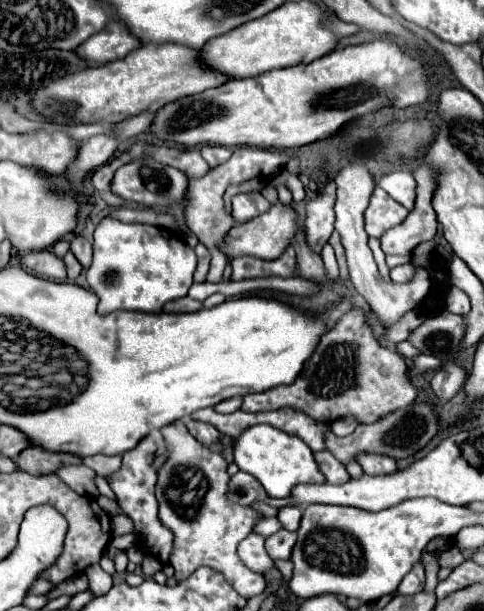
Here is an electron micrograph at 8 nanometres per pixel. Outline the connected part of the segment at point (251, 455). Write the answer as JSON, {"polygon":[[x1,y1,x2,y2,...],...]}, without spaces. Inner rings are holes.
{"polygon":[[253,425,233,441,233,461,237,467,261,481,269,497,285,497,297,483,325,483,311,449,291,435,269,425]]}

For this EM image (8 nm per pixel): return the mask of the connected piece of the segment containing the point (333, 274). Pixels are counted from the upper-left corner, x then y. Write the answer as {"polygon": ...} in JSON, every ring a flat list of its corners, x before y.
{"polygon":[[327,243,321,251,321,257,323,257,323,263,325,263,325,269,327,269,327,275,331,279,339,279,339,267,337,267,337,259,335,259,335,253,333,253,333,247]]}

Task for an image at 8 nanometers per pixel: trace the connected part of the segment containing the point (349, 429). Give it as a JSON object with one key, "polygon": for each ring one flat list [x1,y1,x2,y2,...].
{"polygon":[[348,416,345,417,345,421,343,421,343,419,333,421,333,423,331,423,331,431,333,431,337,437,345,437,345,435,353,433,357,425,359,425,359,422,353,416]]}

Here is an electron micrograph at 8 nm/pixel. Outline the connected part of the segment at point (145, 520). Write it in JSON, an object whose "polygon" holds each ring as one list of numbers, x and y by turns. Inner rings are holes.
{"polygon":[[151,437,141,439,141,443,133,449,127,451,123,455,123,465,119,471,107,475,107,483,113,489,119,507,133,519,135,525,135,535,139,537,141,545,143,545,143,535,145,535,145,547,147,551,157,557,161,563,167,563,169,559,169,551,173,547,173,535,169,535,169,531,165,531,165,527,161,527,161,521,157,519,157,499,155,499,155,483,157,483,157,471,151,467,153,457,155,457,155,441]]}

